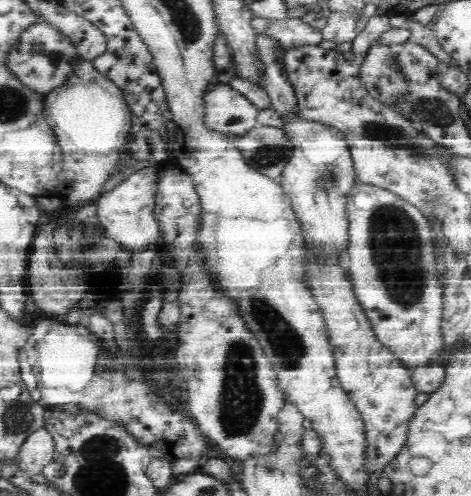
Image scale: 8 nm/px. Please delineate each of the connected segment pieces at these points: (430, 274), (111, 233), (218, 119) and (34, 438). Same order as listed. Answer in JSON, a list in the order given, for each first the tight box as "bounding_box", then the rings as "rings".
[{"bounding_box":[346,185,443,368],"rings":[[[356,185],[351,198],[347,206],[350,266],[346,268],[374,336],[408,368],[438,362],[443,298],[429,220],[413,204],[386,189]]]},{"bounding_box":[96,166,162,256],"rings":[[[154,166],[144,167],[141,171],[135,172],[96,202],[97,222],[104,226],[108,238],[116,240],[126,248],[127,256],[144,252],[162,238],[161,226],[155,217],[155,198],[150,193],[150,182],[154,180],[152,170]]]},{"bounding_box":[202,83,261,138],"rings":[[[229,83],[216,84],[202,100],[204,125],[230,138],[248,132],[261,111]]]},{"bounding_box":[19,428,55,474],"rings":[[[41,428],[32,433],[19,452],[19,468],[29,474],[38,474],[55,458],[55,440],[52,433]]]}]

